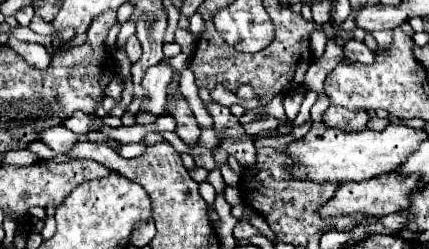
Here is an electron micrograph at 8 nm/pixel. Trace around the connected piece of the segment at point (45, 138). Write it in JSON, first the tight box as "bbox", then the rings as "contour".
{"bbox":[39,126,77,154],"contour":[[[51,126],[51,128],[45,128],[39,132],[39,140],[45,142],[51,150],[63,154],[63,152],[67,152],[69,146],[75,144],[77,134],[67,130],[65,126]]]}

